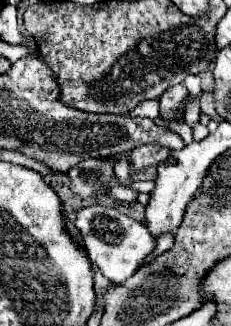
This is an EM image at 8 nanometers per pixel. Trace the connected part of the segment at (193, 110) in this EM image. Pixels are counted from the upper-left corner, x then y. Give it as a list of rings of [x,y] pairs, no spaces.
[[[192,100],[192,102],[188,104],[188,114],[186,114],[184,122],[186,122],[188,126],[194,126],[194,124],[200,122],[200,104],[198,104],[196,100]]]

